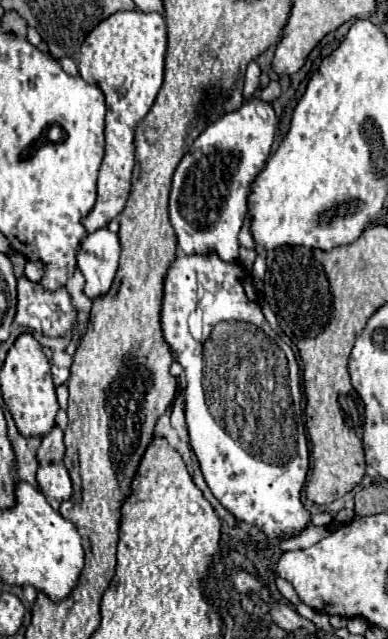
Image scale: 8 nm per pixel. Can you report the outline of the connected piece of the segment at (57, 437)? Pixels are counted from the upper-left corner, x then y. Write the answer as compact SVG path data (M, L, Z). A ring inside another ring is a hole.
M55 426L47 436L43 436L43 442L39 446L37 458L41 464L49 462L63 462L65 458L65 444L63 444L63 430Z

